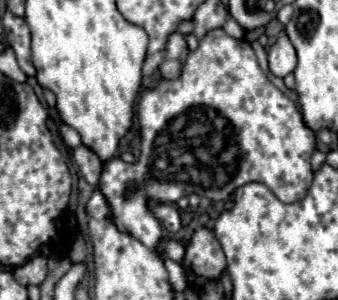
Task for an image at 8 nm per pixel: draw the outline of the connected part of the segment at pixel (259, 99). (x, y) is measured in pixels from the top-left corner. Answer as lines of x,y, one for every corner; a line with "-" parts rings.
220,28
208,32
206,38
200,40
198,48
188,54
178,80
160,80
156,88
144,92
138,102
138,120
142,158
134,164
108,162
100,176
98,188
104,192
108,208
112,208
112,222
116,228
138,238
154,252
158,252
164,234
162,224
148,208
148,200
174,204
188,194
206,196
210,200
226,200
236,188
248,182
262,182
282,202
296,202
306,196
312,184
314,174
310,168
310,156
316,150
316,134
304,126
296,104
260,70
250,42
230,38

